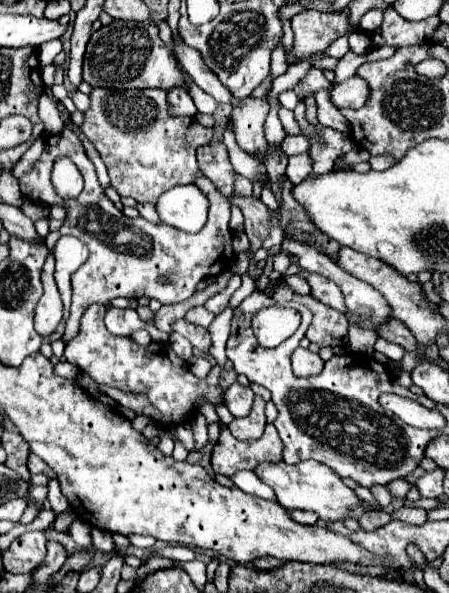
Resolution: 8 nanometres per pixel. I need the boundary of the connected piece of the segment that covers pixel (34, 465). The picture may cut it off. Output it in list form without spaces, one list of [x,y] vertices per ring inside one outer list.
[[[29,455],[27,467],[29,467],[31,473],[43,473],[43,475],[47,475],[49,479],[55,479],[55,473],[53,473],[53,471],[47,467],[47,463],[43,463],[37,455]]]

